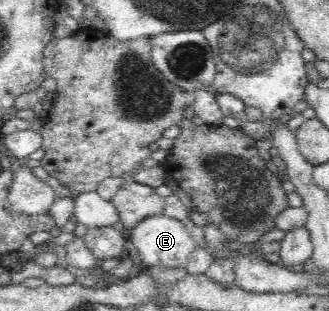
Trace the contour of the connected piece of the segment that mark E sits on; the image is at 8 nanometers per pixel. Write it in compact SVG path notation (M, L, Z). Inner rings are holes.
M164 212L147 216L145 220L142 220L140 224L128 232L127 238L139 252L138 264L145 265L147 268L151 266L183 267L190 254L198 248L182 222L167 216Z

